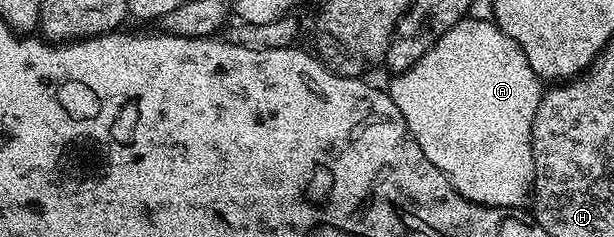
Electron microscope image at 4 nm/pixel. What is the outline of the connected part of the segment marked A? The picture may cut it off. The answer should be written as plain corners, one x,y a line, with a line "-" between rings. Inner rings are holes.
460,19
443,37
411,65
411,69
394,74
387,84
391,101
399,105
403,121
415,137
419,149
445,174
451,185
472,203
484,207
521,209
530,202
533,190
533,142
531,129
535,121
535,109
543,94
542,80
527,61
523,49
496,22

